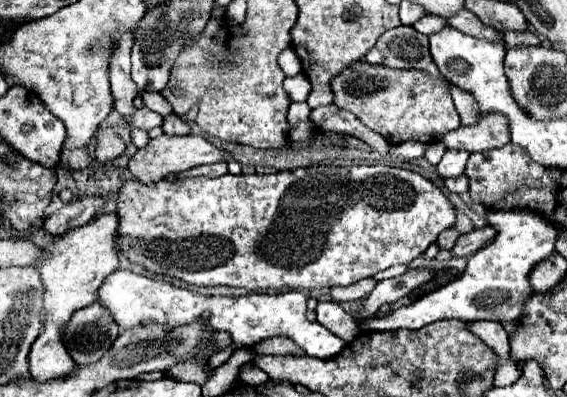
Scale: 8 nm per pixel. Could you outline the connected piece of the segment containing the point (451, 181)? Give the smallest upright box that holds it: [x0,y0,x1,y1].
[444,174,468,194]

